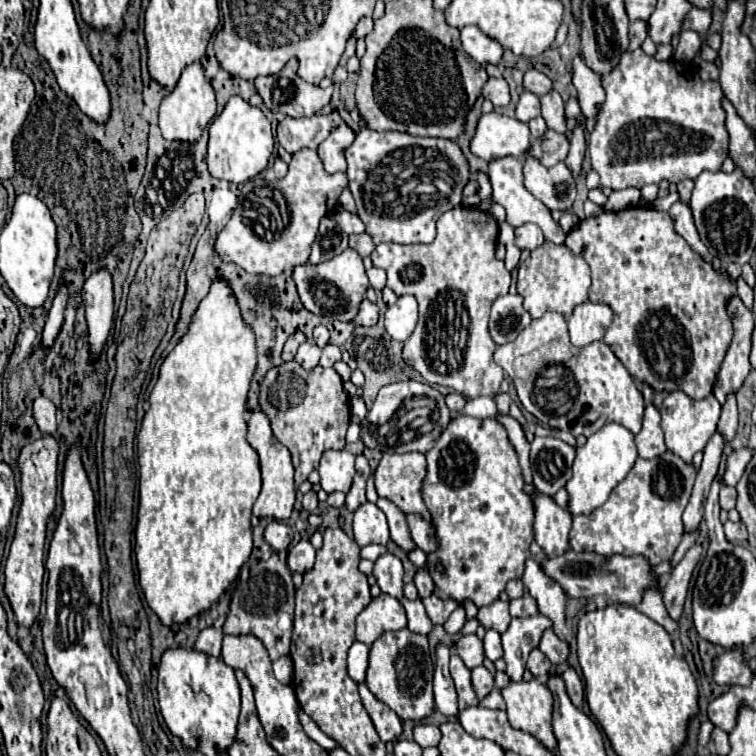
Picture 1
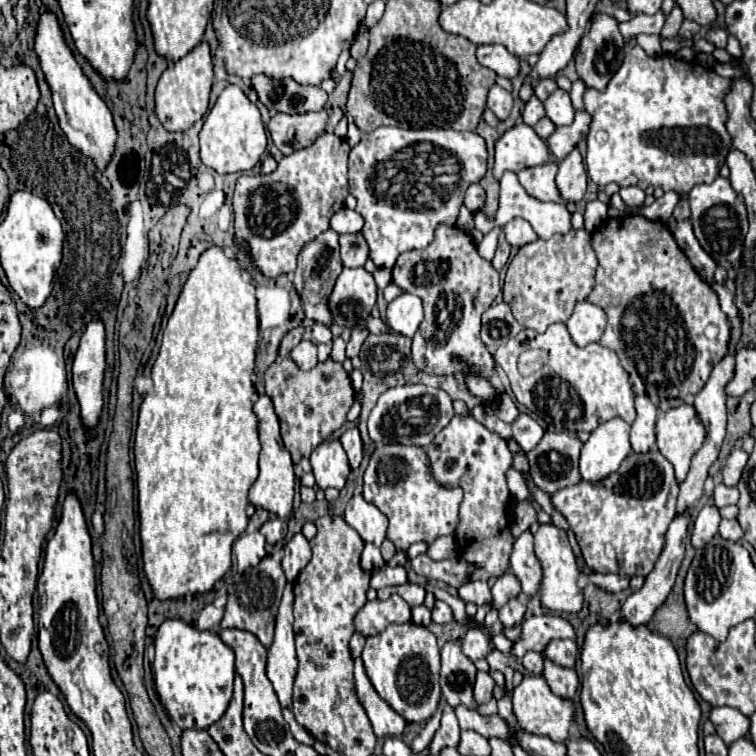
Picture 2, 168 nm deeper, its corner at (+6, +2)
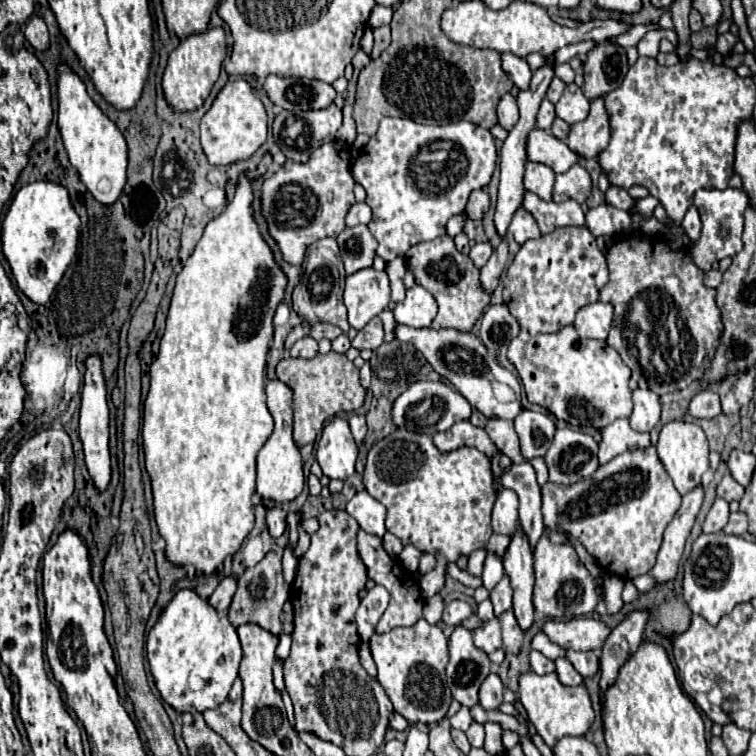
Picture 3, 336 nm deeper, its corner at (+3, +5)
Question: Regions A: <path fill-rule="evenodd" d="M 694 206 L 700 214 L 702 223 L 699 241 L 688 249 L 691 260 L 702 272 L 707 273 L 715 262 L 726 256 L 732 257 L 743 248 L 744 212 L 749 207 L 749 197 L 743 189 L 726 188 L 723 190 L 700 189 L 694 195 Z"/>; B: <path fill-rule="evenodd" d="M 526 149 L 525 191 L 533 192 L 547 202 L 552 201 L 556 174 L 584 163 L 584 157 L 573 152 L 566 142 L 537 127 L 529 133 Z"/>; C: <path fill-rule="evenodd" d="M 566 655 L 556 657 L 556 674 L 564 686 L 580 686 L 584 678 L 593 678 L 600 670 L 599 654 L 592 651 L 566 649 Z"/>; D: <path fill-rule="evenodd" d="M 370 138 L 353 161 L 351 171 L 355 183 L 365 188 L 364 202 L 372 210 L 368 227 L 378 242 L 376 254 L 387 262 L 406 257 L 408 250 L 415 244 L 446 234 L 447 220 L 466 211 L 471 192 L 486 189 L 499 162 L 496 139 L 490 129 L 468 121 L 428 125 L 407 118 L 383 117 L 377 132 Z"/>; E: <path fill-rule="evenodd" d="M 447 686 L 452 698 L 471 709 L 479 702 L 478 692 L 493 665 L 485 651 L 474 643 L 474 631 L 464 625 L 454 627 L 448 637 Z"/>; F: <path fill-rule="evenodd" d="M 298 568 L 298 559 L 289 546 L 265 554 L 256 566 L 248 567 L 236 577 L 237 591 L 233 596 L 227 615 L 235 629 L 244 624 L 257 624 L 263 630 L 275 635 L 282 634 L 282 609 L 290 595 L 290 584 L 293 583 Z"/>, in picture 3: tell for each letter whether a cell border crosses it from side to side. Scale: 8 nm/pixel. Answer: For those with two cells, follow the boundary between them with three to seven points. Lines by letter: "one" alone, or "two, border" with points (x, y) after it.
A: one
B: two, border (528, 161), (544, 163), (556, 173)
C: two, border (565, 655), (566, 659), (583, 678)
D: one
E: one
F: two, border (281, 552), (282, 577), (289, 586)

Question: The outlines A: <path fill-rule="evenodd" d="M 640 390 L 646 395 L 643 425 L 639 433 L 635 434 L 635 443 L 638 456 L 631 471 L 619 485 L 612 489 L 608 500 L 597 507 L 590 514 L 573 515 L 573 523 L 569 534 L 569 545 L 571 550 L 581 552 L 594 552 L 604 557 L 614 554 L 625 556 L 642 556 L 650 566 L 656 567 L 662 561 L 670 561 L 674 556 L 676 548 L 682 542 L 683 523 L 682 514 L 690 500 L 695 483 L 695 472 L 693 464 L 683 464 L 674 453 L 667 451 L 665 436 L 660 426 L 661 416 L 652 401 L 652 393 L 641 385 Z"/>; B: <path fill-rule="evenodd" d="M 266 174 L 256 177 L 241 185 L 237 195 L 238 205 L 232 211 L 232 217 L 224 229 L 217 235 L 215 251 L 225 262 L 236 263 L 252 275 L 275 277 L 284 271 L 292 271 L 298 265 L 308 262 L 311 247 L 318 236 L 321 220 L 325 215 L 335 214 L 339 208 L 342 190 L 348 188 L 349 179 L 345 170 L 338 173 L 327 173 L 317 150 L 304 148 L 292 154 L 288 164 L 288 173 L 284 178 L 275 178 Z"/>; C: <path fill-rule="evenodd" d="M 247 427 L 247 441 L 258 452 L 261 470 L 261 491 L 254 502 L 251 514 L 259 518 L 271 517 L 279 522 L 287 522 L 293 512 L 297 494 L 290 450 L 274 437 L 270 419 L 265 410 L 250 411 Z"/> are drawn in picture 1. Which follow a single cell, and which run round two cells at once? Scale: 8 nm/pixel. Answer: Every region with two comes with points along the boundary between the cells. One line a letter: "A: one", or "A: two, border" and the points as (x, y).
A: two, border (666, 450), (653, 458), (639, 457)
B: one
C: one

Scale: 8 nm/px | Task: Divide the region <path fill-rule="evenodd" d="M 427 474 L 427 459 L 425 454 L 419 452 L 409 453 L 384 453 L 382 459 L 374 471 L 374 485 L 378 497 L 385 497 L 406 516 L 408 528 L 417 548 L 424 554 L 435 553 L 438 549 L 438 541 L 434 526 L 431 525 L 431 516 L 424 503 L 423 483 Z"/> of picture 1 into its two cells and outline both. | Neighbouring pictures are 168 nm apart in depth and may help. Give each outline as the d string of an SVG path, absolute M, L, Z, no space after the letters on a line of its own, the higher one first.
M419 452L384 453L374 471L374 485L378 497L385 497L402 511L405 516L419 516L431 522L430 513L424 503L423 483L427 474L427 459Z
M406 516L406 520L417 548L420 548L424 554L435 553L438 549L438 541L431 522L426 522L419 516Z

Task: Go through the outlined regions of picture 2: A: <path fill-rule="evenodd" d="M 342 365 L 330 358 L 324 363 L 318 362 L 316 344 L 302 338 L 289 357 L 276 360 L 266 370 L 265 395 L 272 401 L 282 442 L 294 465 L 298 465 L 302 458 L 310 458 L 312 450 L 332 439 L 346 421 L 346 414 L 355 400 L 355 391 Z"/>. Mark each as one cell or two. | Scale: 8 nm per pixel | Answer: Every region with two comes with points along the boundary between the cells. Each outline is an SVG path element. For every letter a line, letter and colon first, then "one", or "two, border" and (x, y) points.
A: two, border (289, 357), (299, 368), (304, 370), (313, 367), (318, 362)

